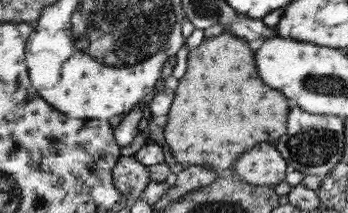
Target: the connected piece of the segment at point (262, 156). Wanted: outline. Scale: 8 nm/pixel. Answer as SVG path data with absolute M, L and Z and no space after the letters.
M257 144L239 158L239 164L229 173L239 175L249 184L275 186L286 179L288 171L286 160L275 150L275 144Z

